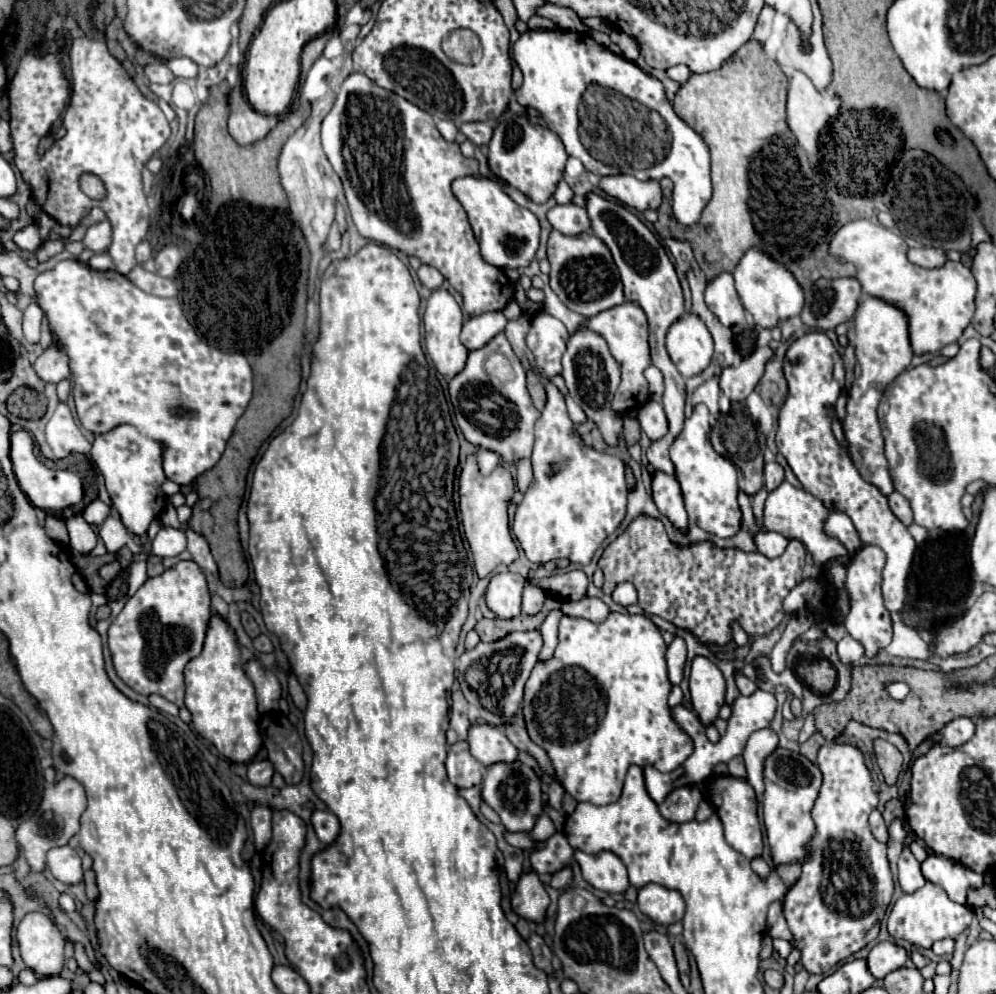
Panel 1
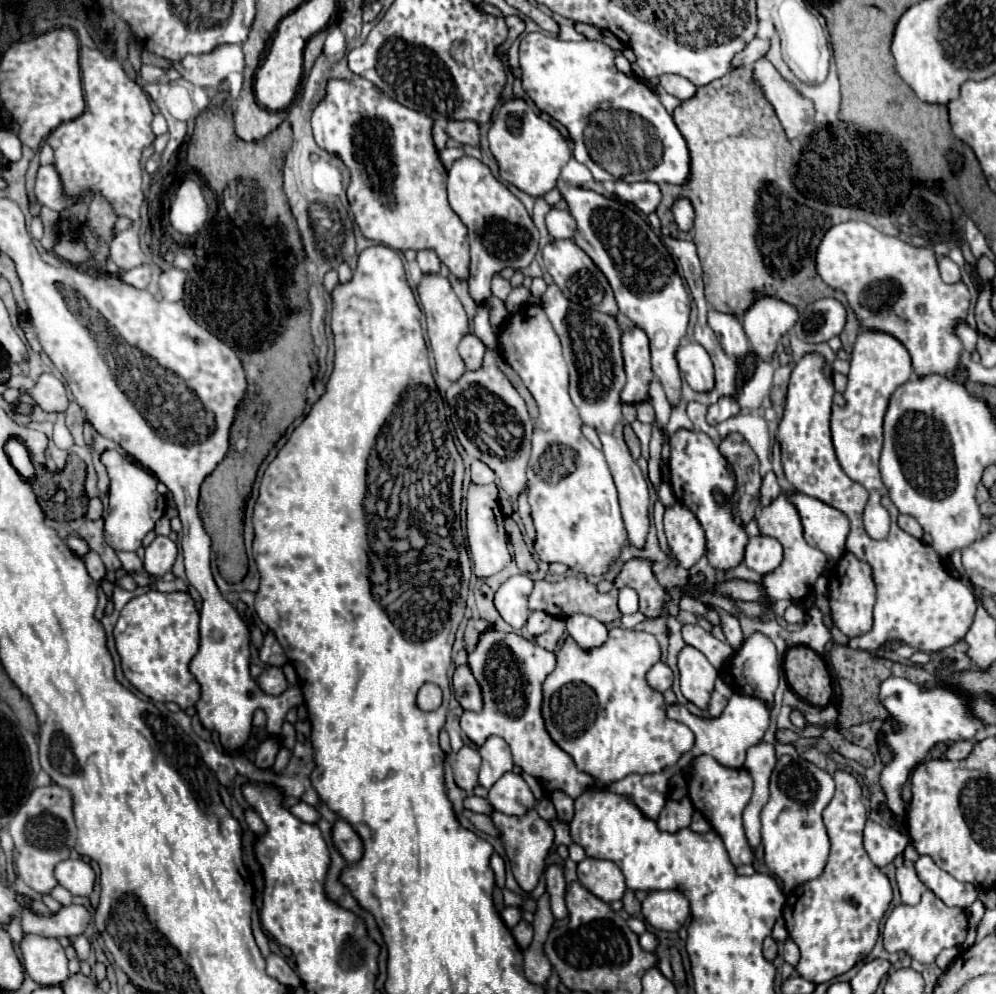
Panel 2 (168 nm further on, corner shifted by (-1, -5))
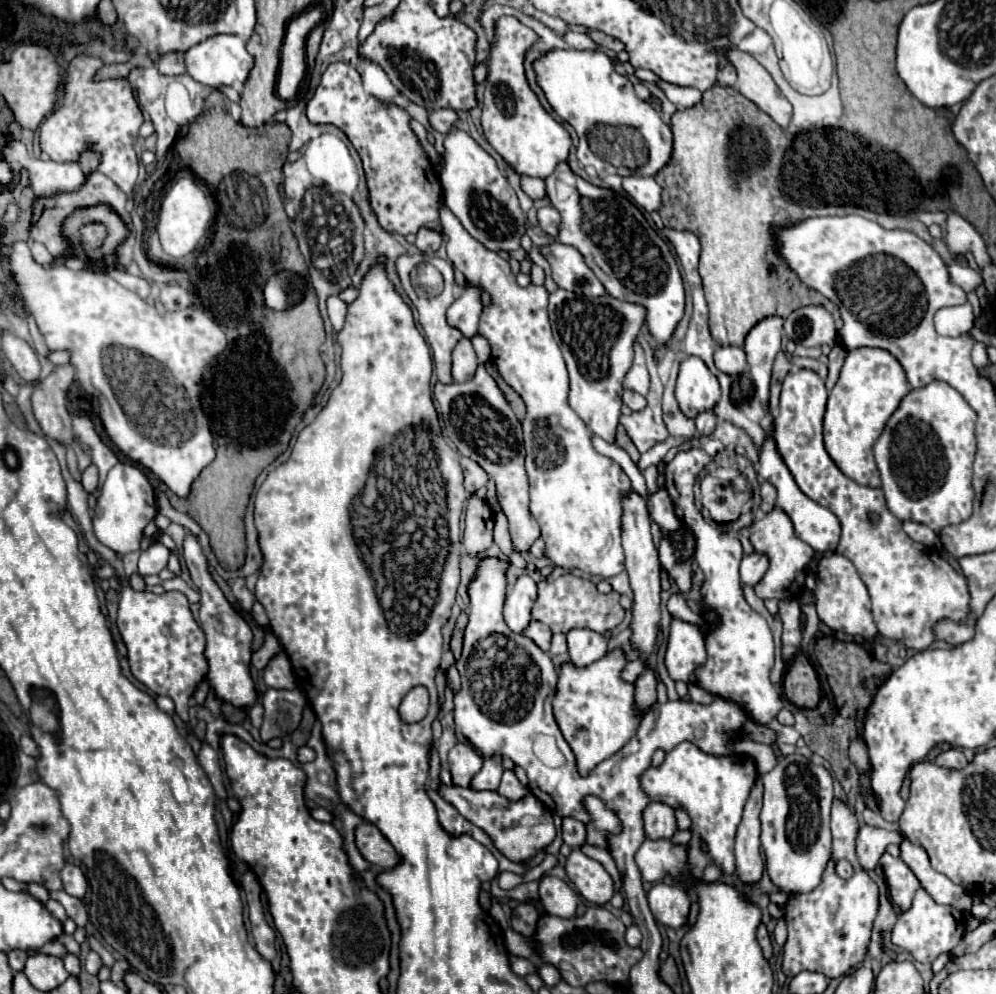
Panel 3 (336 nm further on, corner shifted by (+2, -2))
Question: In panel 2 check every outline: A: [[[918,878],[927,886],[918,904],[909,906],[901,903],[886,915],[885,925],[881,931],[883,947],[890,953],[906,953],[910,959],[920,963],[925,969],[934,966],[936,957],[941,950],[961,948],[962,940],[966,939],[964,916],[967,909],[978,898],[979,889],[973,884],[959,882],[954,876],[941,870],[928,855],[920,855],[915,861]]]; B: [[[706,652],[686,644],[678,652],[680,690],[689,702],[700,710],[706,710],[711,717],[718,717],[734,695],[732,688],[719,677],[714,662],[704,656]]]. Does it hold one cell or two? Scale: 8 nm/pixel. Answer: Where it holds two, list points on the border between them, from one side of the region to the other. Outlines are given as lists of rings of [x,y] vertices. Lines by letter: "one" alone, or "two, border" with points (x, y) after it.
A: two, border (927, 889), (931, 890), (947, 905), (959, 908)
B: two, border (719, 677), (715, 680), (706, 709)

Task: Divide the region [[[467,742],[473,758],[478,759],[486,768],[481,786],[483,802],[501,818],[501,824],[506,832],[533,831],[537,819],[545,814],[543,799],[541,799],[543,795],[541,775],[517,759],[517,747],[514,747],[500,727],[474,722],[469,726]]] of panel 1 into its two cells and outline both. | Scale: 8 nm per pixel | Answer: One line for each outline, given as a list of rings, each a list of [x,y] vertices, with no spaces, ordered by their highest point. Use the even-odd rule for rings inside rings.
[[[471,724],[467,742],[473,758],[485,768],[493,763],[512,763],[518,757],[517,747],[509,741],[505,731],[491,724]]]
[[[519,759],[512,763],[493,763],[486,768],[482,779],[481,797],[483,802],[501,818],[506,832],[530,833],[536,827],[537,819],[545,814],[541,790],[542,777]]]

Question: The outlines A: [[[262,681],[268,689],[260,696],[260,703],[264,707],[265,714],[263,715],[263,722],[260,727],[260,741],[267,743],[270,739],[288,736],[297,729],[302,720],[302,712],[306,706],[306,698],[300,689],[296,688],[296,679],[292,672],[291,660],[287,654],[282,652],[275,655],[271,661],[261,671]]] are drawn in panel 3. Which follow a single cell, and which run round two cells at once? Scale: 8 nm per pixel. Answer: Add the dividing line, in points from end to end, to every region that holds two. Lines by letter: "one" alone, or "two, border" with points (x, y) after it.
A: two, border (268, 688), (282, 688), (295, 688)

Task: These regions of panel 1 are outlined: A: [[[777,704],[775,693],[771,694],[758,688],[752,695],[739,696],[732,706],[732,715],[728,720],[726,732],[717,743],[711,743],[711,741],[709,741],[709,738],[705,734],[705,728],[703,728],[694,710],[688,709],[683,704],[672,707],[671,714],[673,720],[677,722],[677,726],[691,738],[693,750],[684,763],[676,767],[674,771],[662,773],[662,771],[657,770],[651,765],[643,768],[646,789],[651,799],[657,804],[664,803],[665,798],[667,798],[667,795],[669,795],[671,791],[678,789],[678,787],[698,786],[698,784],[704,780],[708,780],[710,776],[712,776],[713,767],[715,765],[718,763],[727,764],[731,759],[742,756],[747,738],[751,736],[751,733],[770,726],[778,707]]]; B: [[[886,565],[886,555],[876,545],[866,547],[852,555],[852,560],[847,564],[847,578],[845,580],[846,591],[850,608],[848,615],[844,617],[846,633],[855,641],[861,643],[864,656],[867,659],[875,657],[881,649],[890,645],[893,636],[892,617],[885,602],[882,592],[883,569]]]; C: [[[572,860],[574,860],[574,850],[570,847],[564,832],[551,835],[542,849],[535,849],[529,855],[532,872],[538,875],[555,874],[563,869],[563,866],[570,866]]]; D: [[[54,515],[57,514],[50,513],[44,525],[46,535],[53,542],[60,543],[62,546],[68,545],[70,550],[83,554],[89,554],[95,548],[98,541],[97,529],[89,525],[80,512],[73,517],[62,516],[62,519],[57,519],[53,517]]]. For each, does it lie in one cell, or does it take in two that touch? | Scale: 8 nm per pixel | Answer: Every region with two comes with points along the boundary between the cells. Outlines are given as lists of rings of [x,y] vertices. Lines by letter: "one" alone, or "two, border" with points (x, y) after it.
A: one
B: one
C: one
D: two, border (65, 517), (65, 526), (69, 537), (67, 544)

